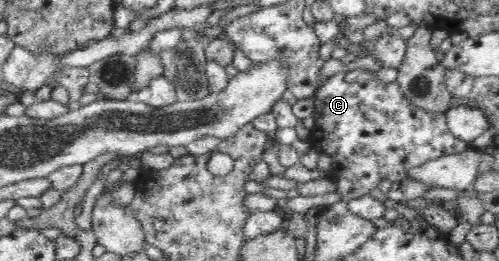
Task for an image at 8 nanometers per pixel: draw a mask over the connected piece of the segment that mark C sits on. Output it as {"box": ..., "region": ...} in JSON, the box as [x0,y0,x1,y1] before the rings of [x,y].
{"box":[310,69,469,201],"region":[[[364,69],[340,71],[336,75],[330,75],[312,100],[315,127],[310,131],[310,147],[319,157],[315,169],[324,173],[322,179],[336,184],[334,191],[340,193],[344,201],[368,195],[370,191],[378,188],[380,181],[402,181],[413,167],[443,155],[460,153],[469,146],[450,133],[446,113],[432,114],[428,113],[427,109],[414,107],[412,102],[402,95],[397,81],[384,83],[377,78],[376,73]]]}

